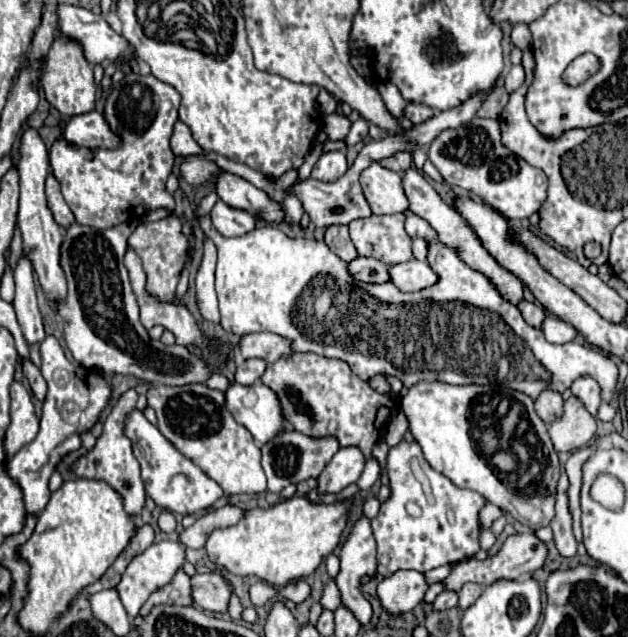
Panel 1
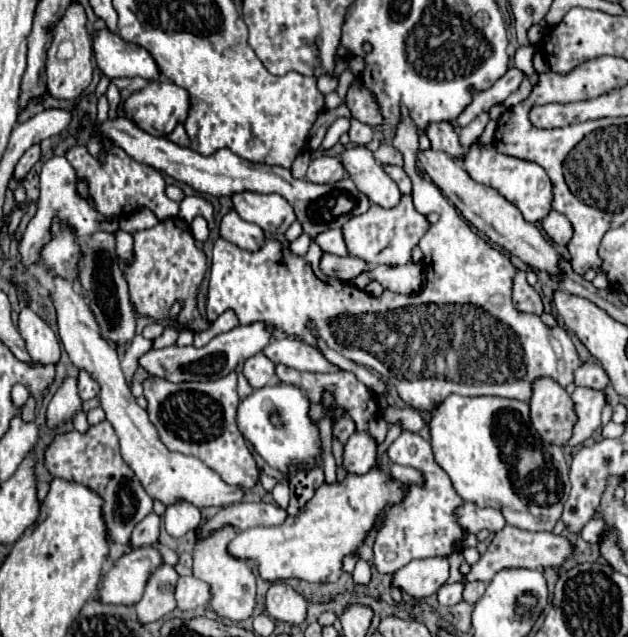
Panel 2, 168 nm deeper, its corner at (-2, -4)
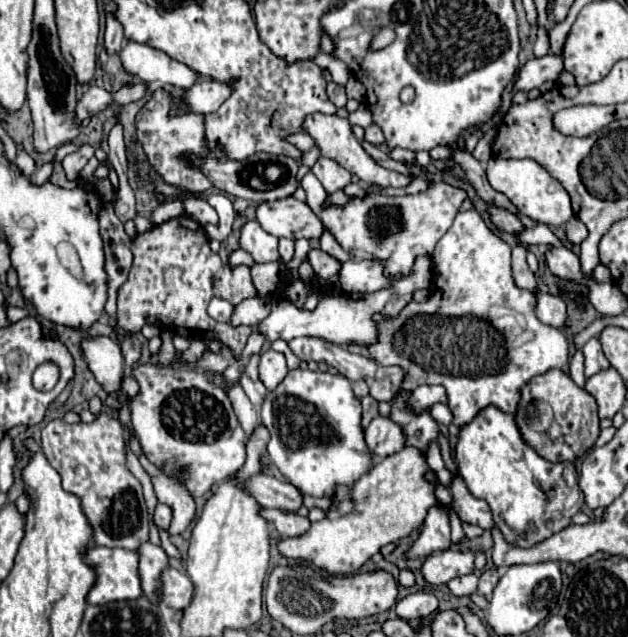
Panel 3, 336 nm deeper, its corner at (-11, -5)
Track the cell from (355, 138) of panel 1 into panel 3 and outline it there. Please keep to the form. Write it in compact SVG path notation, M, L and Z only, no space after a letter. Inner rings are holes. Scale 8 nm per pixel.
M371 124L371 126L365 128L365 140L371 142L371 144L375 144L375 146L379 146L379 144L385 142L385 136L383 136L383 132L379 130L377 124Z

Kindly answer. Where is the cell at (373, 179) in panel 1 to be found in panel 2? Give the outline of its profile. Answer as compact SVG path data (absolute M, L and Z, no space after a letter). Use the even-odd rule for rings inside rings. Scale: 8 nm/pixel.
M350 147L342 153L340 161L358 191L362 191L372 203L394 207L400 201L402 193L398 185L384 173L382 165L376 163L372 151L366 147Z

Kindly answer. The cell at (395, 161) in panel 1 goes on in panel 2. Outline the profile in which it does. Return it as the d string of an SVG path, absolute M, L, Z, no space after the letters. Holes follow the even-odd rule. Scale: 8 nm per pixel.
M382 143L378 151L374 153L378 163L390 163L390 165L402 165L402 155L392 147L392 143Z

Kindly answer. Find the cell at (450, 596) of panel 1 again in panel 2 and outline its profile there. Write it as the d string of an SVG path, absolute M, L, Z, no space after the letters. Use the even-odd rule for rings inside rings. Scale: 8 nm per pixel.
M446 583L438 589L438 601L440 605L456 605L462 601L462 591L464 591L464 583Z

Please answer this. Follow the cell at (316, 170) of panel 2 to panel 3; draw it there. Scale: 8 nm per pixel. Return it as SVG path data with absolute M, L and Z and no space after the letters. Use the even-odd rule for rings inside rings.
M319 158L315 162L315 166L311 168L311 172L319 178L319 182L323 184L323 188L331 194L335 190L345 188L351 182L351 172L345 170L343 166L339 166L335 160L331 158Z

